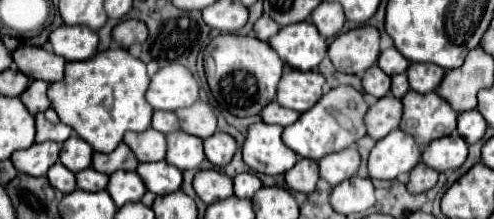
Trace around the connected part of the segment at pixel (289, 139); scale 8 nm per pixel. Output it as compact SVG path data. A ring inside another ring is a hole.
M349 85L335 87L329 93L325 93L309 111L301 113L291 127L285 127L283 141L299 157L319 161L329 153L355 145L355 141L359 141L365 135L365 123L363 123L365 113L367 113L367 103L363 99L363 93L359 93Z

